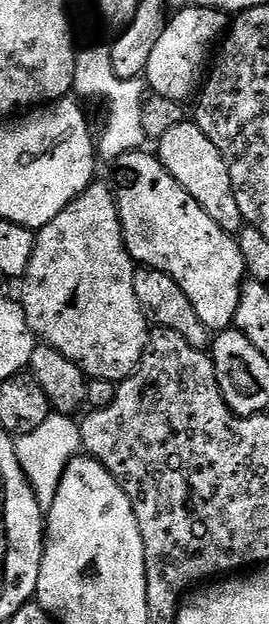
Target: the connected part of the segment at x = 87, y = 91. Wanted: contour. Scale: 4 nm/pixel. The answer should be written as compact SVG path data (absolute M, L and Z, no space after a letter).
M82 49L78 53L73 89L78 99L98 98L109 105L109 119L105 122L105 130L102 136L100 134L97 146L98 153L104 161L107 159L109 162L115 162L119 156L142 149L146 145L147 139L141 119L141 103L147 94L146 83L141 78L119 79L115 76L108 49Z

